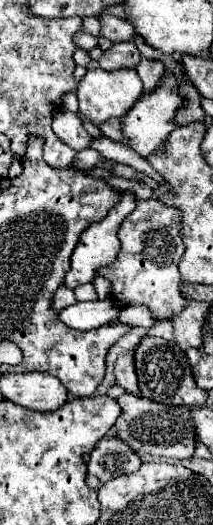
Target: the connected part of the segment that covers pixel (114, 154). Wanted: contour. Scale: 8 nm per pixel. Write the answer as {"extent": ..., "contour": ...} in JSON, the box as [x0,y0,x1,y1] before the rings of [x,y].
{"extent":[92,136,162,184],"contour":[[[104,136],[104,138],[96,138],[92,146],[94,146],[94,150],[98,150],[106,160],[114,160],[114,162],[128,164],[128,166],[132,166],[132,168],[138,168],[138,170],[146,172],[150,178],[154,178],[154,180],[158,180],[158,182],[162,184],[162,176],[160,176],[138,152],[134,152],[130,146],[120,144],[120,142],[114,142],[114,140],[106,138],[106,136]]]}

